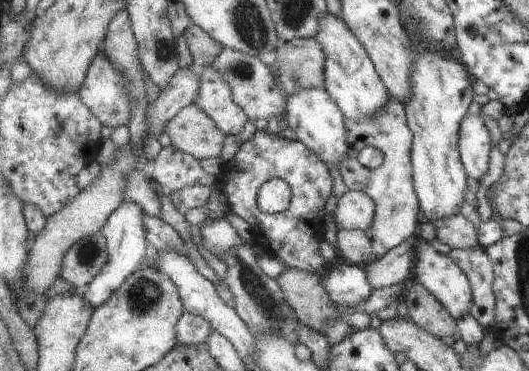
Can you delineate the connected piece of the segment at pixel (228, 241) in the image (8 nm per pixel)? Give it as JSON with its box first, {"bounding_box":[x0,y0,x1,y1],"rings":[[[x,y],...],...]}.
{"bounding_box":[202,216,244,260],"rings":[[[226,216],[208,219],[207,225],[202,229],[206,246],[213,252],[215,260],[221,260],[224,251],[230,251],[232,247],[244,243]]]}

